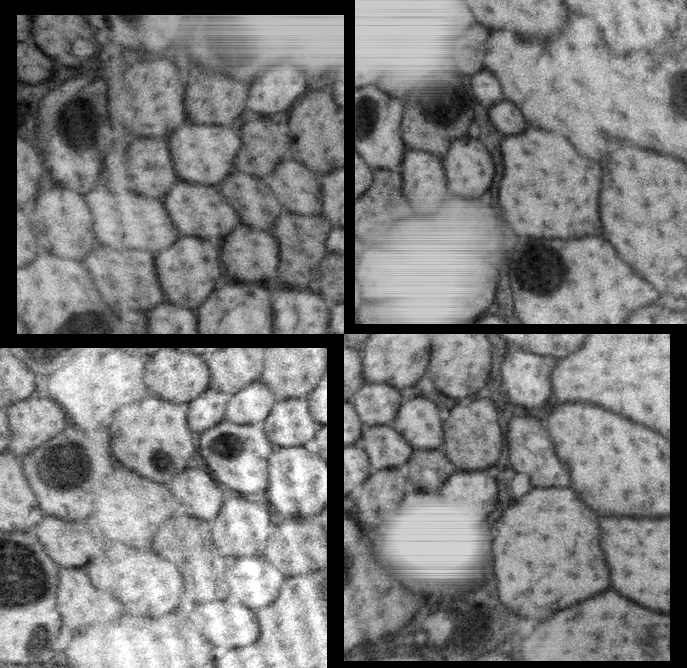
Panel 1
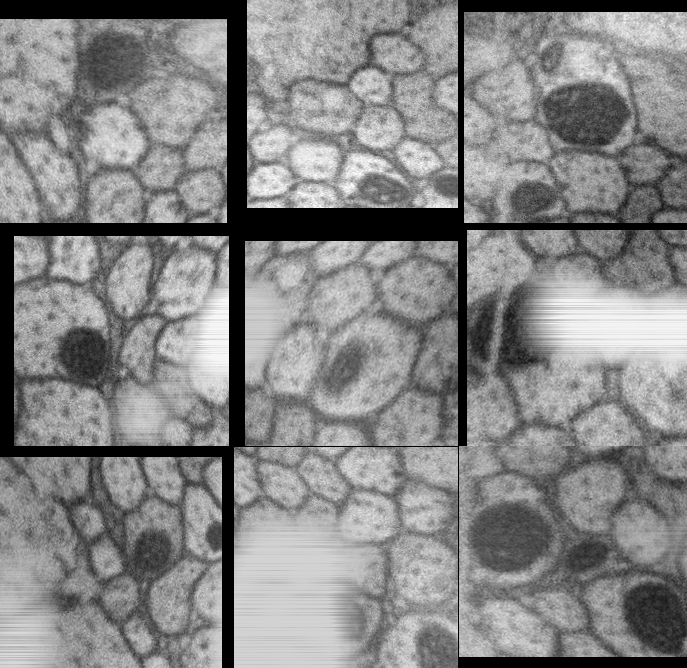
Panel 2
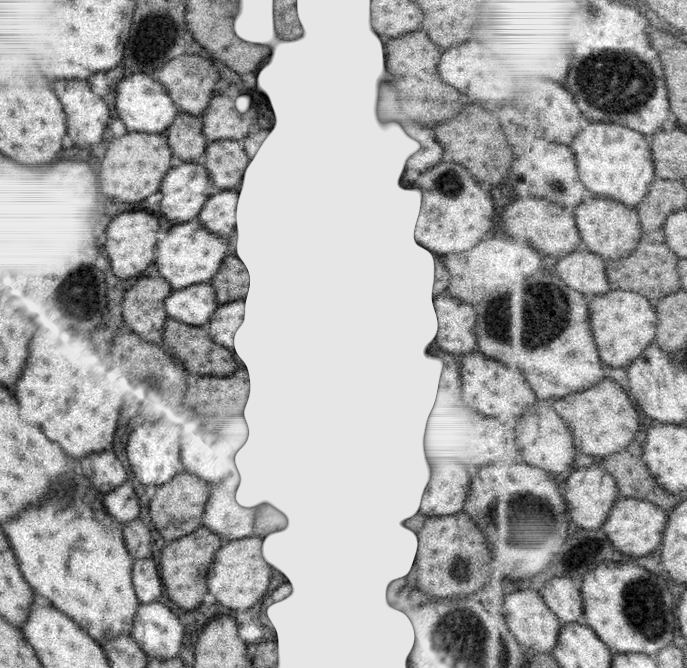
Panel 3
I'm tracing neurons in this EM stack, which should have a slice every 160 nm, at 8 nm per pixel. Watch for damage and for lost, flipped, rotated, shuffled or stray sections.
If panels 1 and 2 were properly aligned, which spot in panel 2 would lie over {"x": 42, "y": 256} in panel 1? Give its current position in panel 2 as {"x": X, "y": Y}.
{"x": 577, "y": 425}

